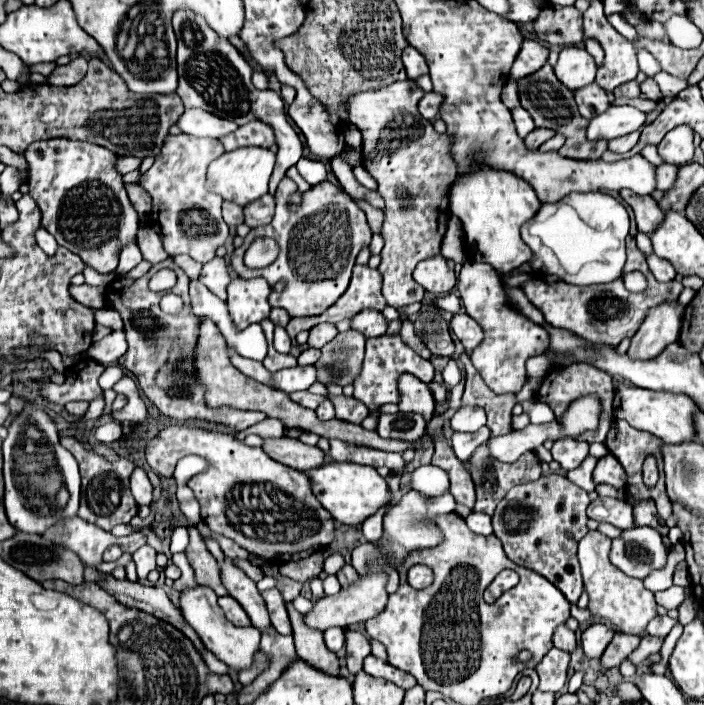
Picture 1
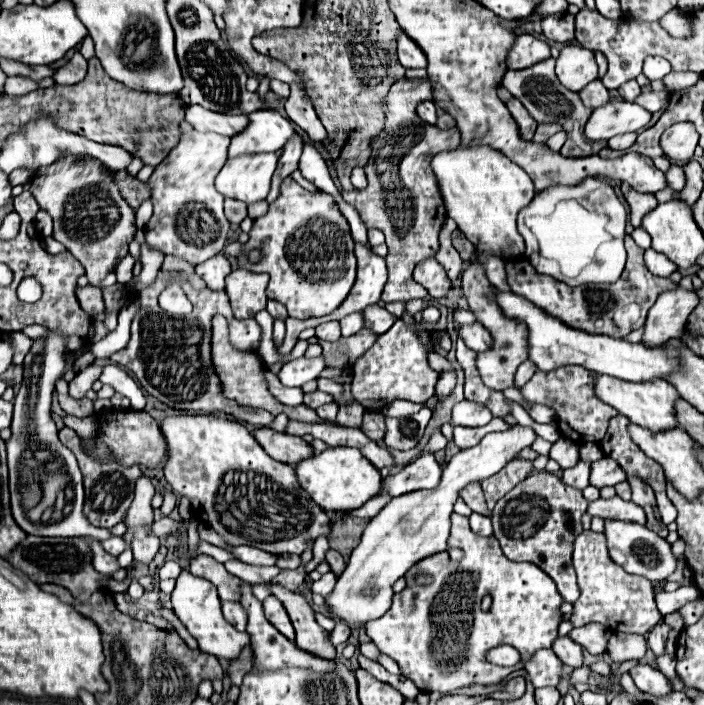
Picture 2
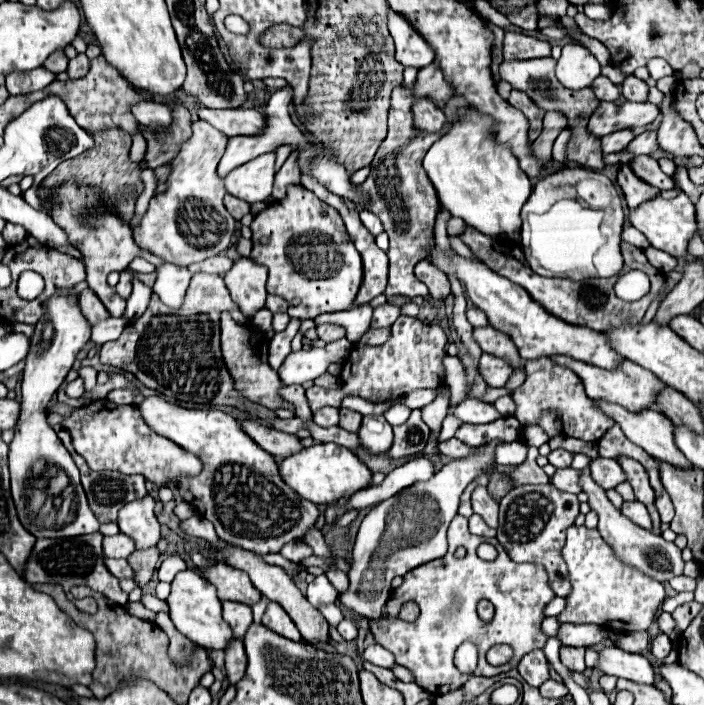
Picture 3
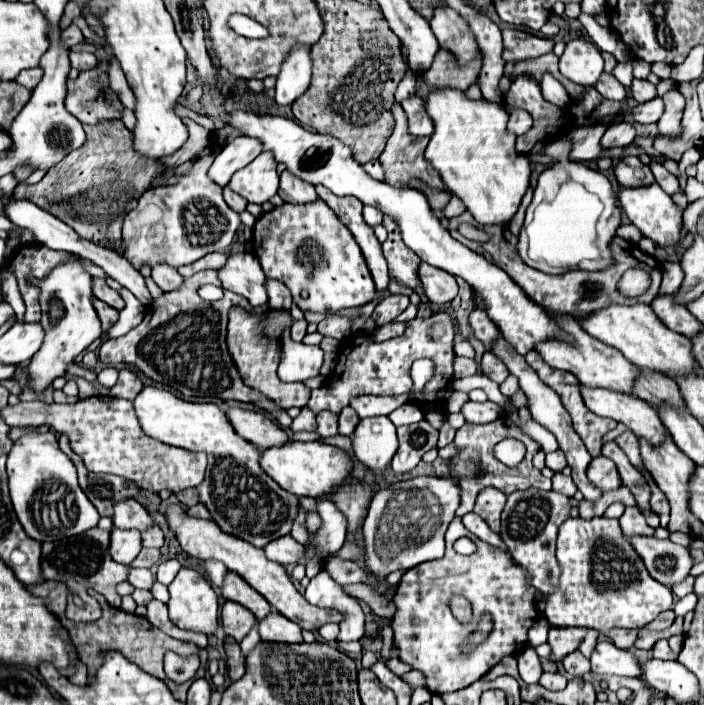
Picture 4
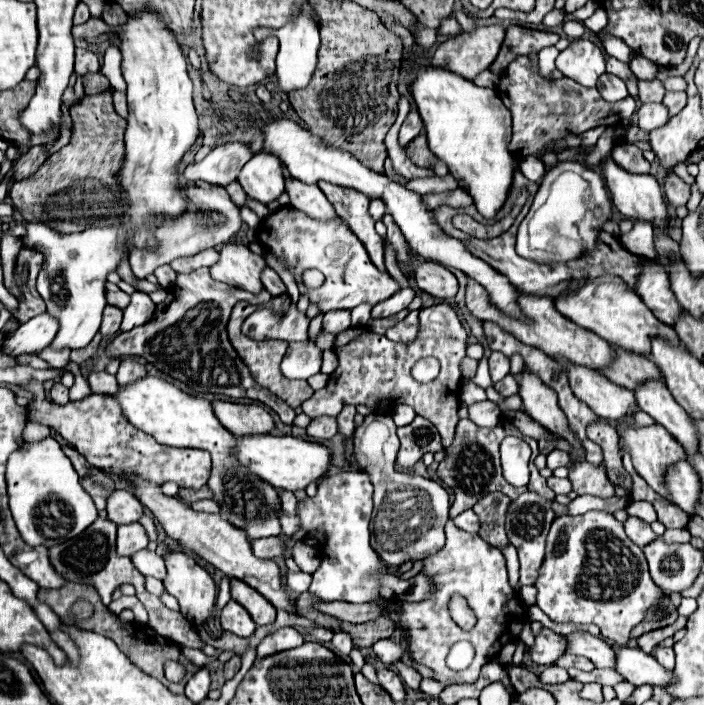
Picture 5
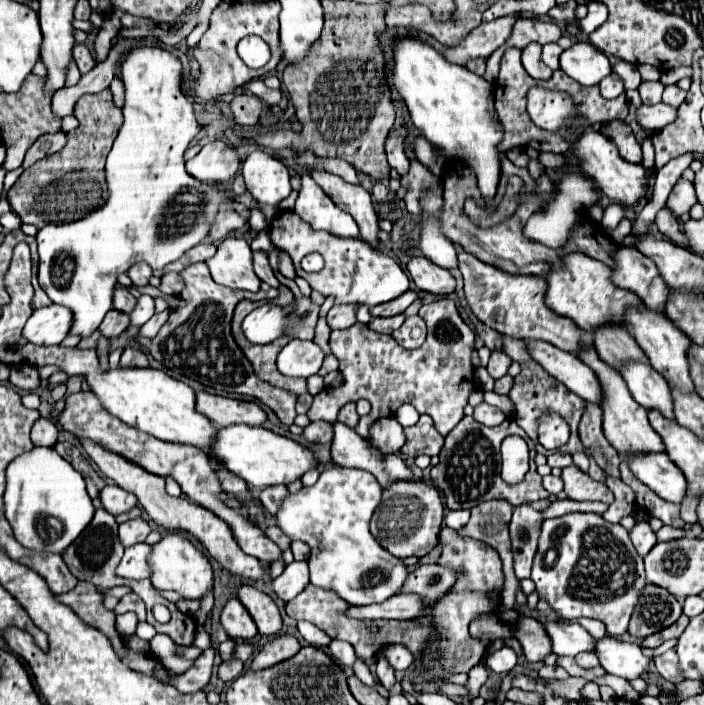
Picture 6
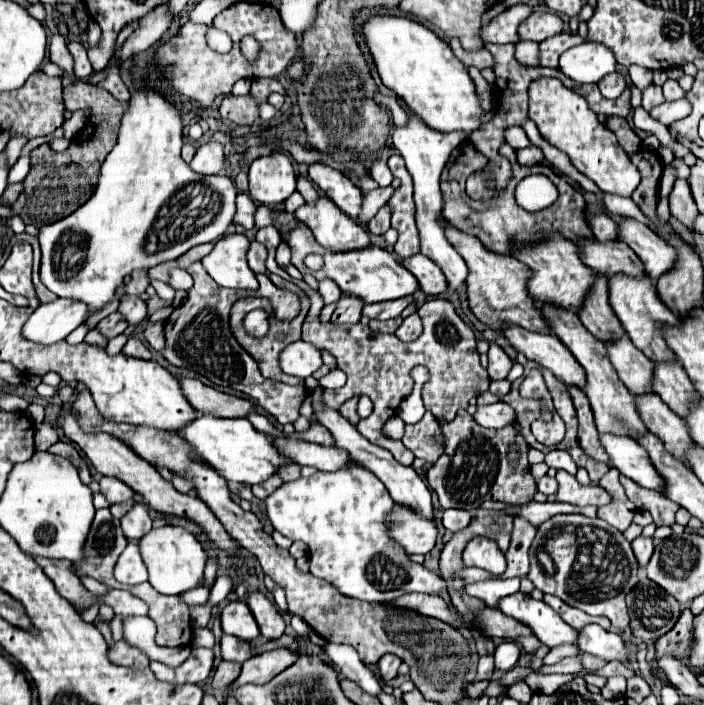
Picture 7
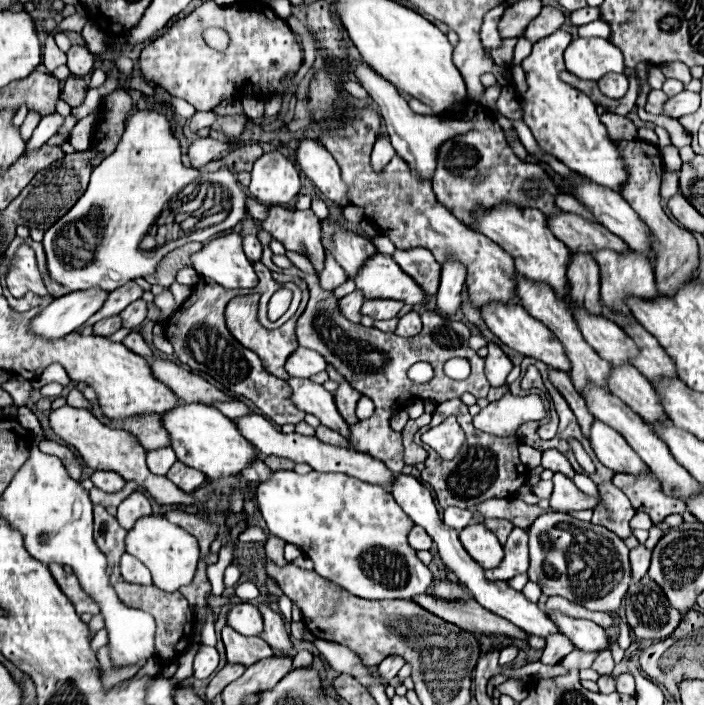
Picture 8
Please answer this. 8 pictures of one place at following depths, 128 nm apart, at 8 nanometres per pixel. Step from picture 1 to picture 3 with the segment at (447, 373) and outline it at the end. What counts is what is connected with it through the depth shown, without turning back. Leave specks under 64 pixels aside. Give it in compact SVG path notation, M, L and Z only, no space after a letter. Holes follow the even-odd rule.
M446 392L446 396L438 396L434 402L426 404L422 408L422 420L430 426L430 430L434 432L436 439L440 436L442 428L442 420L448 414L448 400L450 400L450 392Z

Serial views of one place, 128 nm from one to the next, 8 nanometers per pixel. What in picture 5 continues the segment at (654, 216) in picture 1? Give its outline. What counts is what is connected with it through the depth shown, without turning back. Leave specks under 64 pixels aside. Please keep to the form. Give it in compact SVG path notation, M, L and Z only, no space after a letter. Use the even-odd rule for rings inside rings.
M618 138L612 148L612 158L618 166L624 166L624 170L632 170L634 174L648 174L650 164L644 160L642 150L634 144L624 142L624 138Z

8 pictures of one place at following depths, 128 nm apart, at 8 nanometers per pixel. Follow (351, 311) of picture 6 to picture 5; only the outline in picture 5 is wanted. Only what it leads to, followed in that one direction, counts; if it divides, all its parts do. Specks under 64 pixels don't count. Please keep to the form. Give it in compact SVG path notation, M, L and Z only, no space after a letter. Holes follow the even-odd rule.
M334 310L334 312L326 312L324 314L324 332L330 332L330 334L338 334L338 332L344 332L348 330L352 324L350 324L350 310Z

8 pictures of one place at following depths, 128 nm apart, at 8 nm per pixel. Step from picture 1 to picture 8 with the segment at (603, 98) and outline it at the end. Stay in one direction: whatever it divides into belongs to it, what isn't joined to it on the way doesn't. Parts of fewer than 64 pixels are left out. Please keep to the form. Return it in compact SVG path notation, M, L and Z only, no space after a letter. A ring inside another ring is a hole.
M608 74L600 78L598 86L608 98L622 98L628 90L628 78L624 74Z

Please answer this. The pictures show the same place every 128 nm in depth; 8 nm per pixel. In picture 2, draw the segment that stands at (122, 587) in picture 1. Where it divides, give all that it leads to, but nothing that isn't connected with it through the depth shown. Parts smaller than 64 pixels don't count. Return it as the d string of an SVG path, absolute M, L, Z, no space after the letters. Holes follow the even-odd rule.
M126 592L124 594L116 594L116 606L118 606L120 612L124 612L124 614L128 614L132 618L138 618L138 620L150 622L150 624L154 624L154 626L158 626L162 630L174 632L172 624L166 622L162 618L162 614L160 614L162 602L160 602L156 592L144 592L144 596L138 598L138 600L132 600Z

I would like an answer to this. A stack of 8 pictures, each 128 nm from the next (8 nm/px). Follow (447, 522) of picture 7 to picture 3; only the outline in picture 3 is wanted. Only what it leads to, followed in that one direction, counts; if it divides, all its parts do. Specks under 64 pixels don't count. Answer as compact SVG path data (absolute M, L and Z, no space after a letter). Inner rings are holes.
M472 514L470 518L470 532L476 536L484 536L484 538L496 538L496 530L490 528L478 514Z

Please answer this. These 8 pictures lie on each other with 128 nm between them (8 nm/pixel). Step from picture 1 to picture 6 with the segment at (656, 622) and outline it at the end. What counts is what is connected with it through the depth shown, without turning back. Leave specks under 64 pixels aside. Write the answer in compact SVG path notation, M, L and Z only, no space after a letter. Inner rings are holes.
M674 648L664 652L664 654L660 654L660 656L656 656L654 658L654 666L656 666L656 672L664 680L668 680L672 684L682 684L684 682L682 670L680 670L680 664L678 664L678 654L676 654Z

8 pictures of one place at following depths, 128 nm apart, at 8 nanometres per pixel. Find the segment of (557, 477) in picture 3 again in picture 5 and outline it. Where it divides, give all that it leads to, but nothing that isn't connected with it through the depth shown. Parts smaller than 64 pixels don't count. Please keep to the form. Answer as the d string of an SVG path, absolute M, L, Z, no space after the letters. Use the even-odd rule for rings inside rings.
M550 476L546 482L548 482L548 486L550 486L556 494L568 494L568 492L572 490L568 478L556 478L556 476Z

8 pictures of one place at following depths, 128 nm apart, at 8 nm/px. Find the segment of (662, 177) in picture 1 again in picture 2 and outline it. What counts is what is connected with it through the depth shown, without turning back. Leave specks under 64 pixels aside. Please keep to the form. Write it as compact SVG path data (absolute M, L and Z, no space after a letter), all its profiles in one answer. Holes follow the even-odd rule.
M672 164L670 170L666 172L666 180L668 180L668 186L670 186L674 192L680 192L680 190L684 188L684 184L686 184L686 178L684 178L682 168L676 166L676 164Z

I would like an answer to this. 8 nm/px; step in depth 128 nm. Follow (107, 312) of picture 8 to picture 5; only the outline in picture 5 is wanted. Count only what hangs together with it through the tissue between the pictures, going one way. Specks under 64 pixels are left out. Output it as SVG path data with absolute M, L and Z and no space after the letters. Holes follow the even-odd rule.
M186 188L186 194L190 196L190 210L184 214L184 218L172 220L172 222L162 222L156 230L158 238L158 250L132 250L130 252L130 266L136 278L146 278L152 274L158 266L168 264L176 258L182 256L192 256L200 250L206 248L216 248L226 242L240 230L242 220L240 220L240 208L230 200L228 192L224 188L214 188L214 190L202 190L202 188Z

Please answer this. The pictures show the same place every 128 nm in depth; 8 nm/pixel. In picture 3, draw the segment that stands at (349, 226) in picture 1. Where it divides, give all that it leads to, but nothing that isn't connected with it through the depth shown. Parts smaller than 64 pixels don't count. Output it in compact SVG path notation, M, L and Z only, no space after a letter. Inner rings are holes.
M292 186L288 198L256 214L250 228L254 244L250 258L268 268L268 292L288 298L288 314L292 318L316 318L324 312L348 310L354 306L362 286L362 258L340 214L332 210L332 206L320 202L310 190ZM262 238L268 238L268 244L262 244Z

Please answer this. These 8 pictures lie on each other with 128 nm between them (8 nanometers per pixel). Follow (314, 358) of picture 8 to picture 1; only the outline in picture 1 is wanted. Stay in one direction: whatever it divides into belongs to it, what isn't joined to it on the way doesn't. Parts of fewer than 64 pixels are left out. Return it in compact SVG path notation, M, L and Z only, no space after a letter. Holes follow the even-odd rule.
M292 366L282 368L272 374L274 386L286 394L308 390L316 382L316 368L314 366Z

